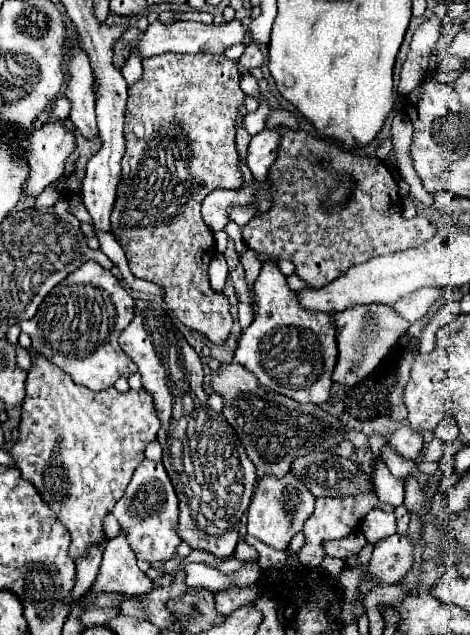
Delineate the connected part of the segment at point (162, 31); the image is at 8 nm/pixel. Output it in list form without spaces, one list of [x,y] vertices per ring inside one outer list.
[[[154,21],[148,25],[148,31],[140,39],[136,51],[142,57],[152,57],[160,55],[164,51],[174,51],[174,53],[198,53],[198,51],[210,51],[210,53],[224,53],[230,45],[242,43],[244,41],[244,27],[238,21],[224,23],[220,27],[216,25],[204,25],[204,23],[194,23],[194,21],[178,21],[172,25],[164,25],[160,21]]]

